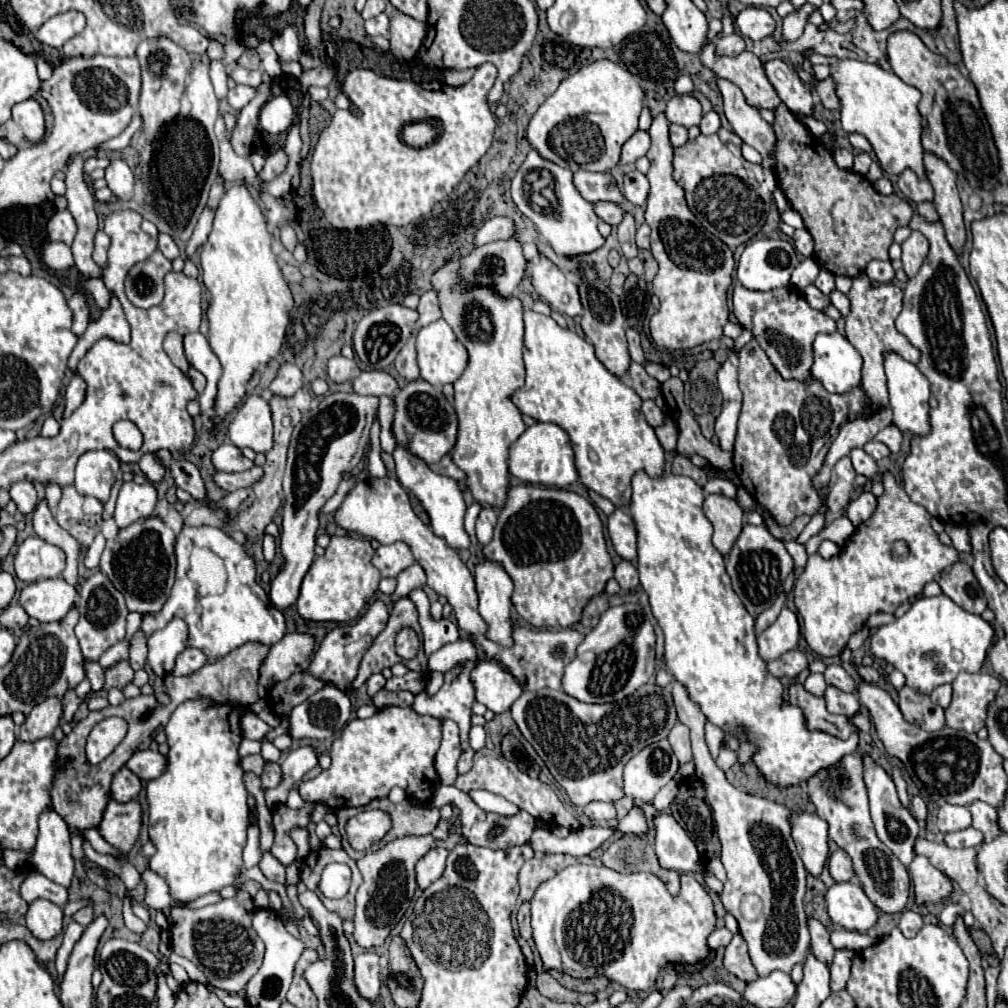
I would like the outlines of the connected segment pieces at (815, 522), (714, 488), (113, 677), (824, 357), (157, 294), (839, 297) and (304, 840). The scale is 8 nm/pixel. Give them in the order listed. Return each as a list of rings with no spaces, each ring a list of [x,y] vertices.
[[[814,514],[812,520],[810,520],[810,524],[808,524],[808,526],[800,532],[800,536],[796,538],[796,542],[806,544],[808,538],[812,538],[814,534],[818,534],[822,528],[824,528],[824,516],[822,516],[822,514]]]
[[[720,478],[710,480],[710,482],[704,486],[704,490],[706,490],[708,494],[722,494],[722,496],[728,496],[728,498],[736,498],[736,486],[730,484],[728,480],[720,480]]]
[[[120,662],[120,664],[104,670],[104,674],[106,674],[106,686],[104,686],[102,692],[98,692],[100,696],[106,696],[106,692],[110,688],[124,688],[134,678],[134,672],[132,672],[128,662]]]
[[[840,332],[818,334],[812,350],[814,364],[810,372],[828,392],[842,394],[854,386],[860,386],[862,356]]]
[[[154,252],[148,260],[134,264],[124,280],[126,298],[138,308],[150,308],[162,302],[164,296],[164,276],[172,270],[170,260],[162,252]]]
[[[832,290],[830,292],[830,302],[840,310],[842,316],[848,316],[850,314],[850,300],[840,290]]]
[[[294,828],[290,832],[291,838],[294,840],[296,846],[298,846],[298,856],[296,856],[296,862],[302,864],[310,852],[310,846],[308,846],[308,831],[306,828]]]

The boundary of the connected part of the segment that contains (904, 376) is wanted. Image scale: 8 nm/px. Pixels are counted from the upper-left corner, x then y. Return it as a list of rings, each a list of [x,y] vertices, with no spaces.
[[[884,352],[884,368],[888,376],[888,396],[890,396],[890,408],[894,414],[894,426],[910,434],[928,434],[930,432],[930,424],[928,424],[930,386],[926,376],[922,376],[916,364],[904,360],[896,352]]]

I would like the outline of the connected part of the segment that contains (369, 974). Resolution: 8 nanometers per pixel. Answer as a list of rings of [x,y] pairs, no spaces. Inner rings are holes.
[[[362,952],[356,956],[356,988],[358,992],[374,1002],[378,998],[380,990],[380,966],[378,966],[378,954],[376,952]]]

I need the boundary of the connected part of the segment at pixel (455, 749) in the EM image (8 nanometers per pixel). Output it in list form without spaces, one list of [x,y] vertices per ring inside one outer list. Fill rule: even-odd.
[[[450,719],[442,721],[442,744],[436,752],[436,772],[440,776],[442,784],[454,784],[458,778],[456,762],[460,758],[460,732],[458,726]]]

